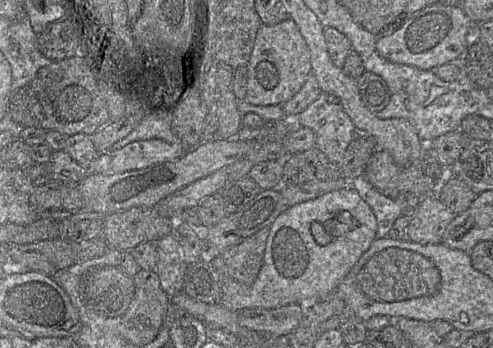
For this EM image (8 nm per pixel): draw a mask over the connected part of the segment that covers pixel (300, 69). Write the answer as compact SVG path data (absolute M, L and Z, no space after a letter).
M287 18L275 25L262 24L247 66L244 101L257 106L282 105L291 99L311 74L310 53L295 22Z

